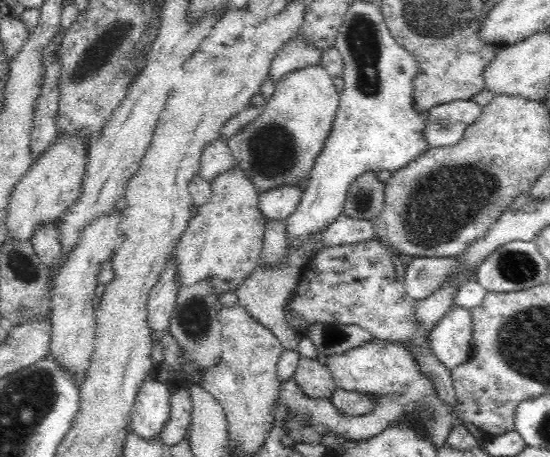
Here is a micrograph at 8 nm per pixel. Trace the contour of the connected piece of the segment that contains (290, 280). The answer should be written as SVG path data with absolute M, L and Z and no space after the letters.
M321 233L317 234L301 249L297 250L296 253L295 250L288 248L286 264L282 266L263 268L263 266L258 265L254 272L235 291L239 305L248 311L249 316L255 318L255 320L271 330L284 349L297 349L298 336L295 335L296 333L292 327L288 325L284 313L287 305L289 305L289 297L292 297L293 289L298 285L301 268L304 263L309 261L311 249L315 247L315 243L320 235Z

